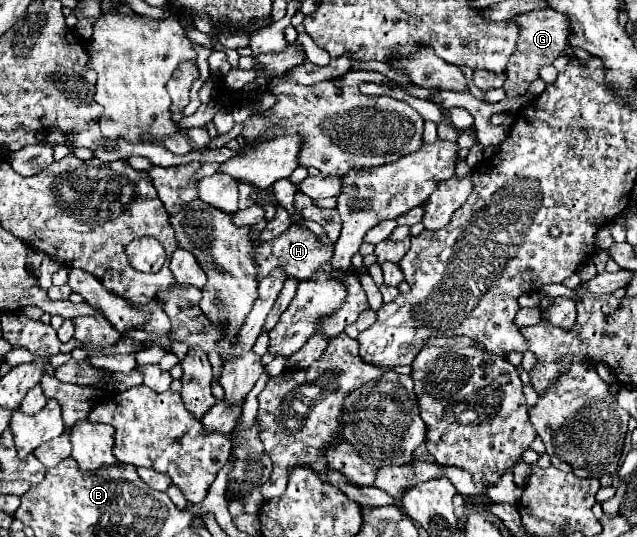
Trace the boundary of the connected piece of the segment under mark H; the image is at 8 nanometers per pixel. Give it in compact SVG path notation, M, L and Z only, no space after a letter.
M292 225L288 227L280 237L272 241L264 241L258 247L258 279L264 279L274 267L284 267L288 277L298 277L300 281L310 279L316 269L330 269L330 257L334 253L334 247L324 245L318 241L318 237L304 225Z

